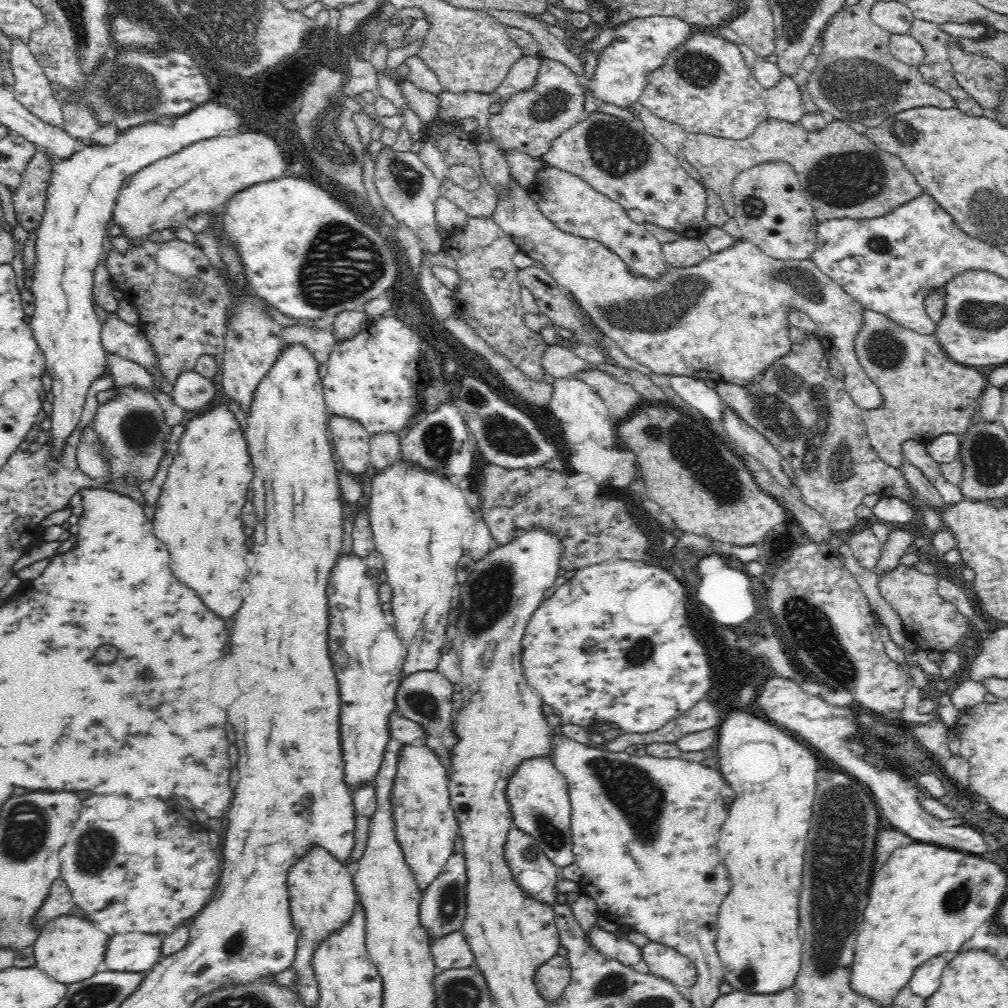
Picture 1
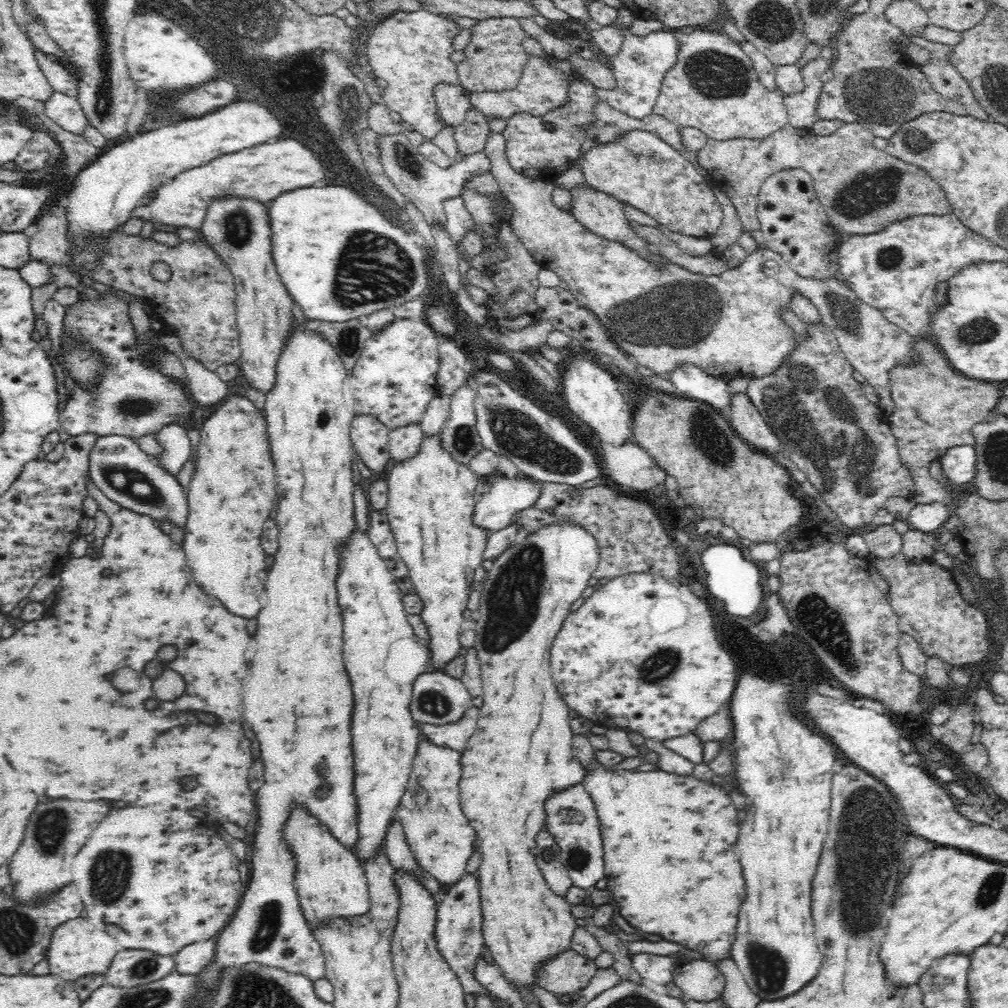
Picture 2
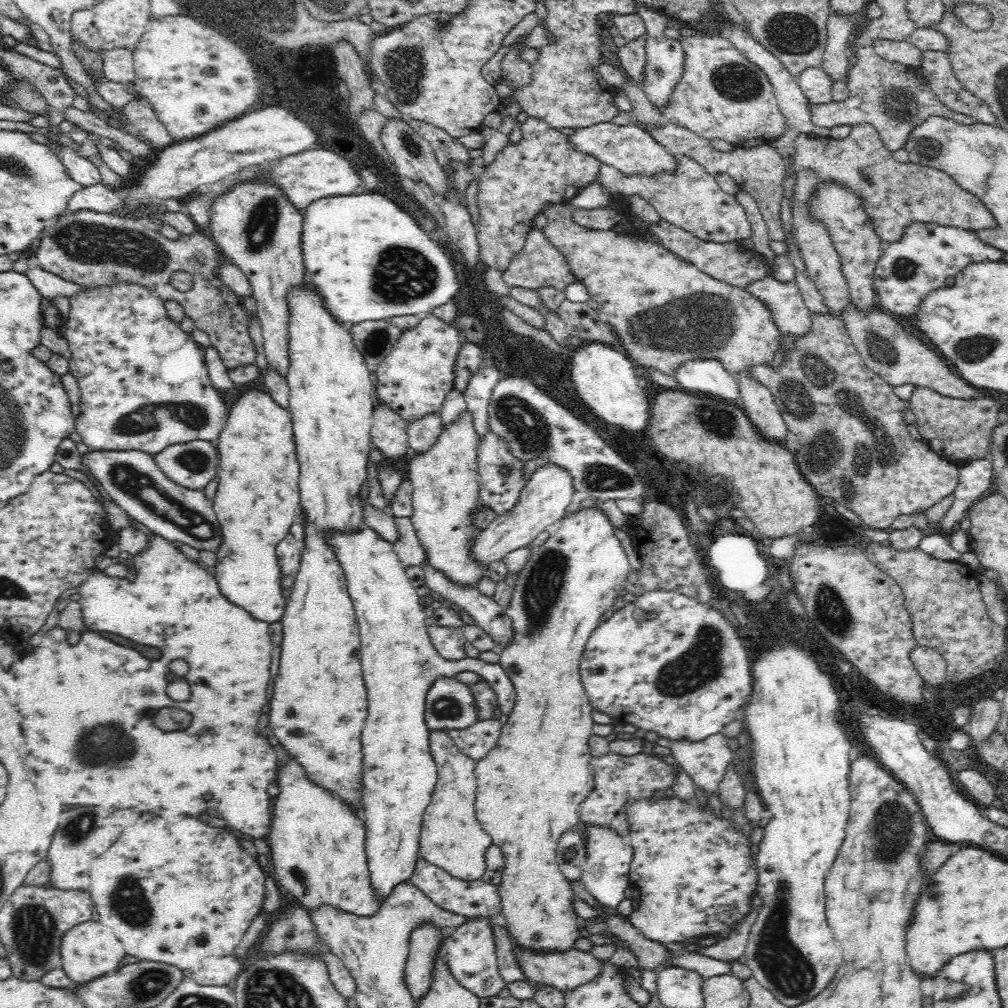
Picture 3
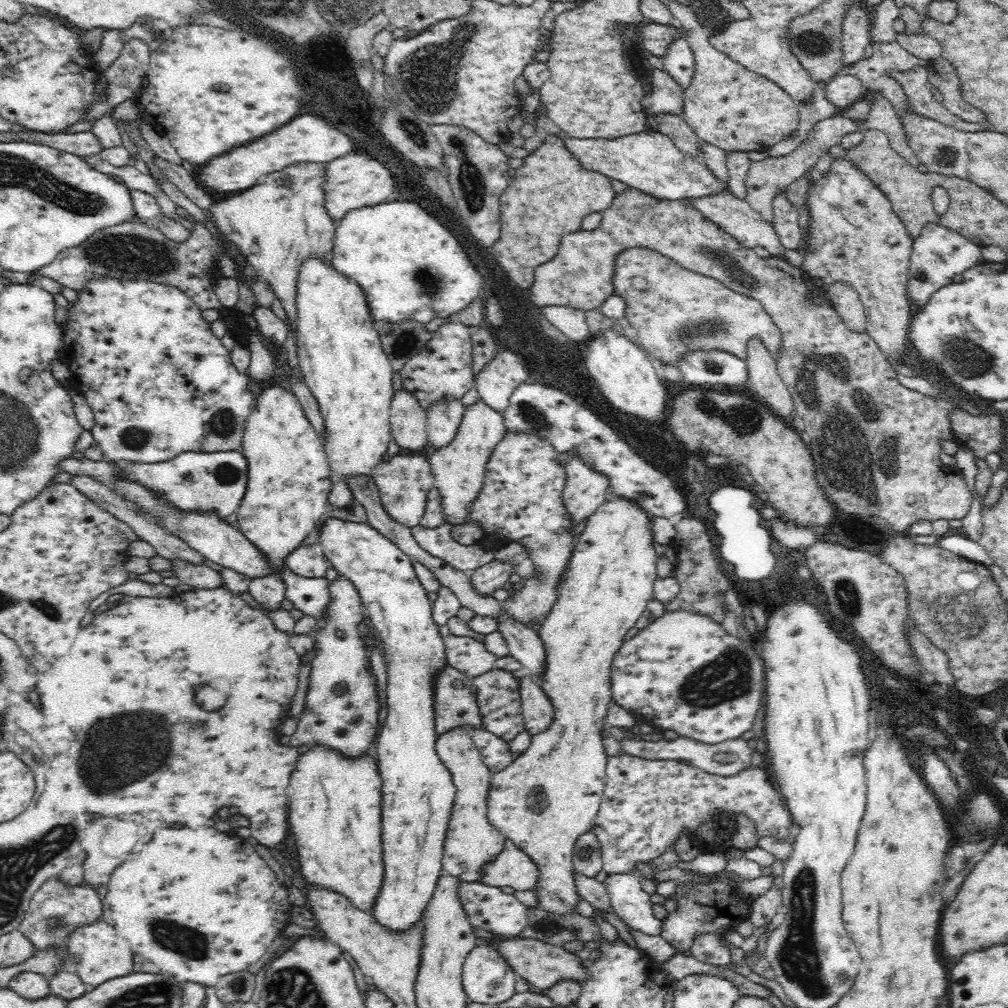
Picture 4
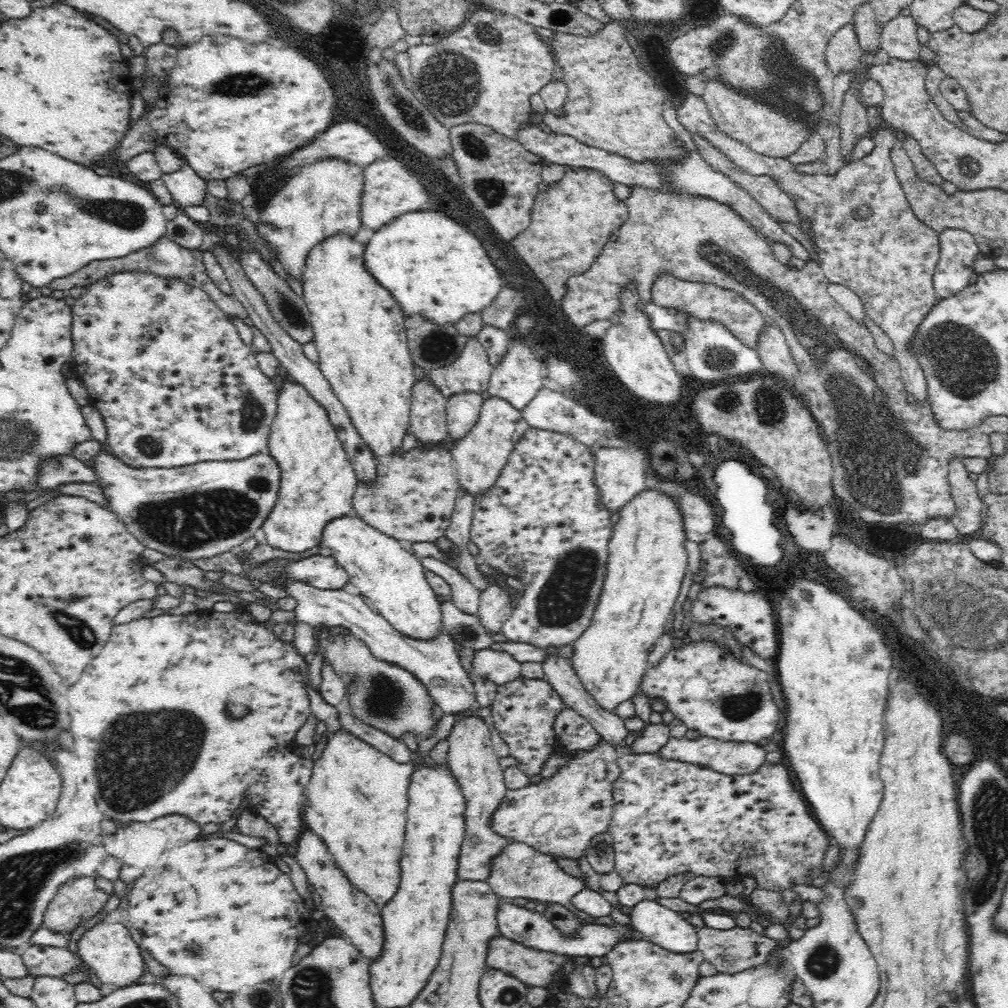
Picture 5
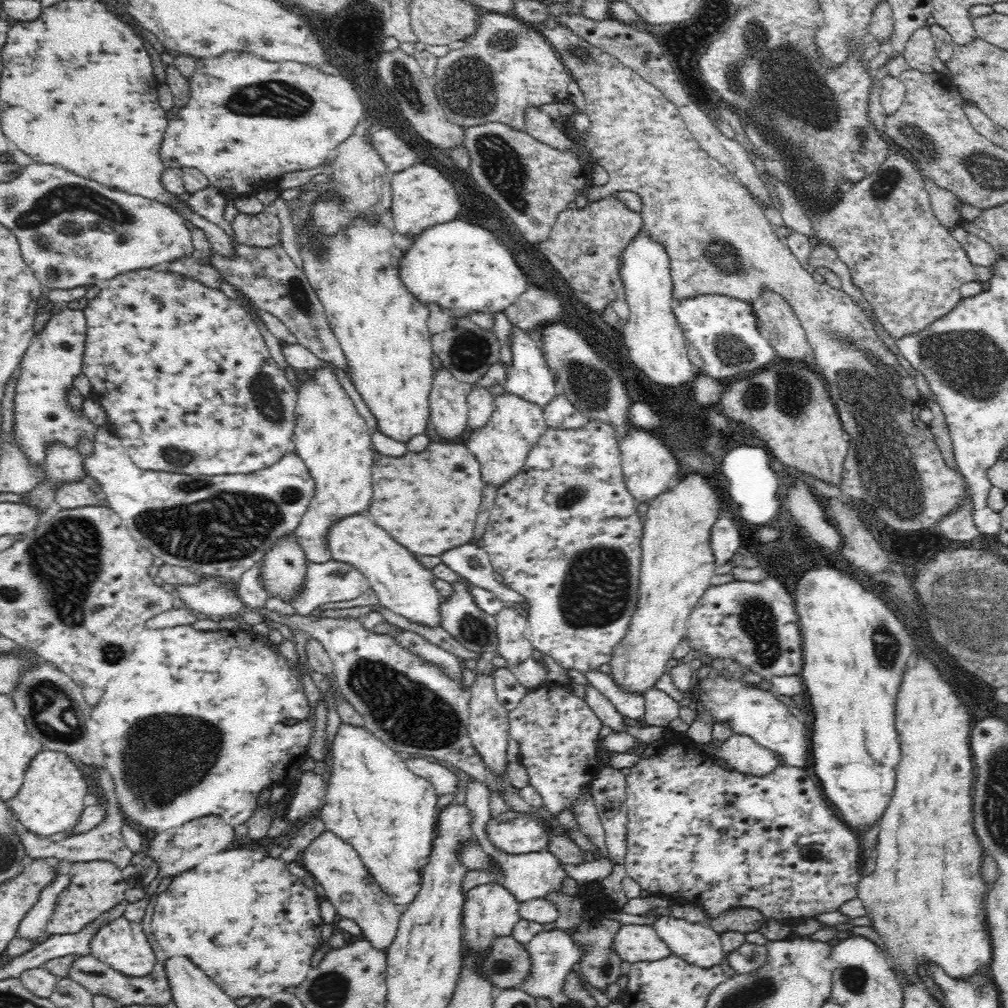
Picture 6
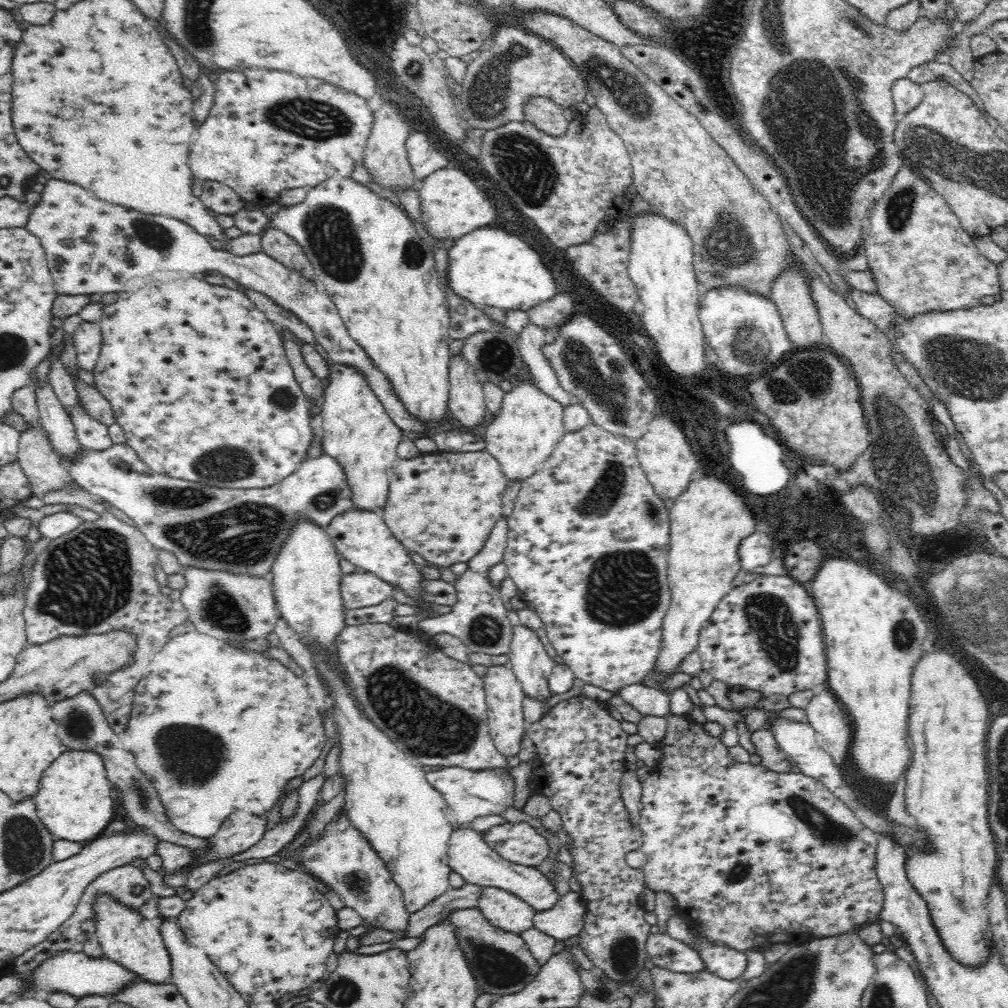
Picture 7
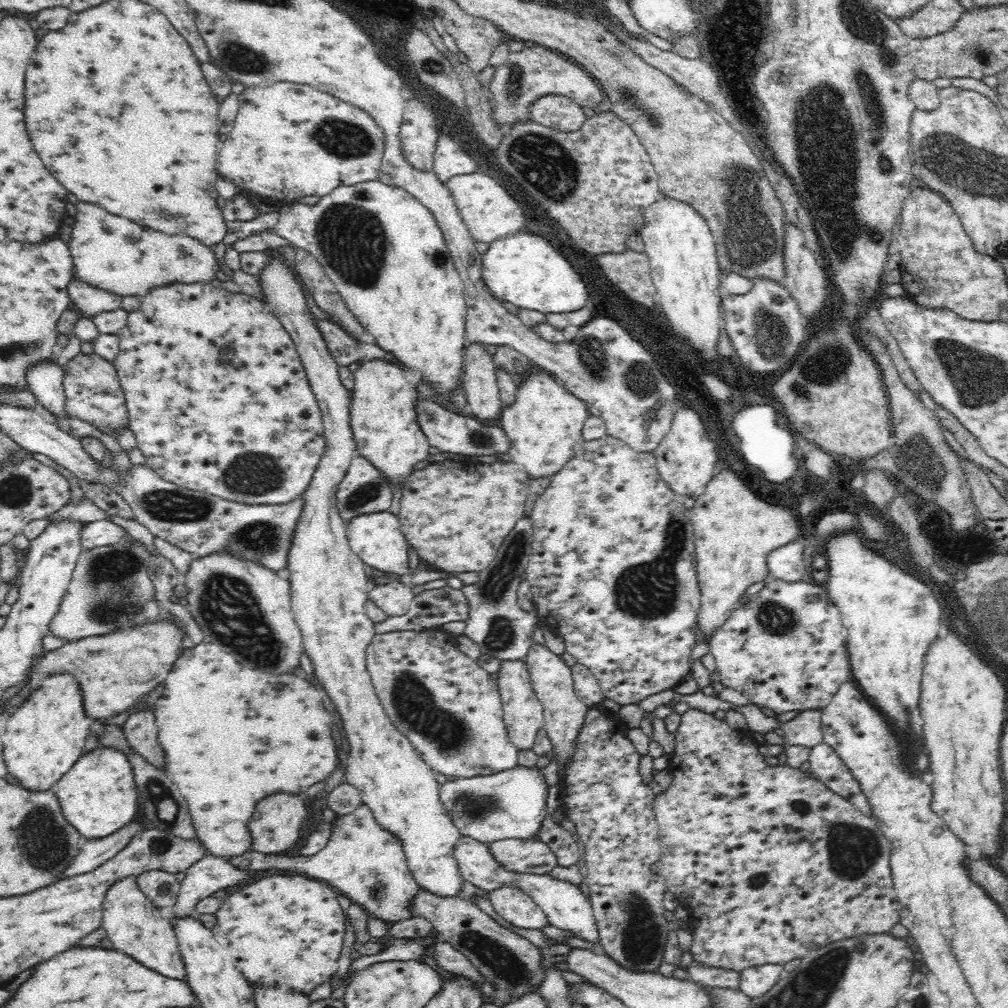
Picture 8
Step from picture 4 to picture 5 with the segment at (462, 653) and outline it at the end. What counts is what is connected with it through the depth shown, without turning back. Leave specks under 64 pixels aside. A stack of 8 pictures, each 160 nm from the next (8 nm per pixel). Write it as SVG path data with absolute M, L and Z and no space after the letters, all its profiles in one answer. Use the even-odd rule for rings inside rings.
M494 650L476 651L474 656L474 673L488 679L491 684L510 684L514 680L524 678L523 664L506 652Z

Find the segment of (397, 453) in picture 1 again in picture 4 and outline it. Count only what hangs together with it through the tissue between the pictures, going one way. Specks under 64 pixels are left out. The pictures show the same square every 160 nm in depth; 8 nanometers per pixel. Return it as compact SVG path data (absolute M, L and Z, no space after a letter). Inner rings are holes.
M461 398L440 400L427 410L428 443L432 446L447 445L459 429L468 405Z

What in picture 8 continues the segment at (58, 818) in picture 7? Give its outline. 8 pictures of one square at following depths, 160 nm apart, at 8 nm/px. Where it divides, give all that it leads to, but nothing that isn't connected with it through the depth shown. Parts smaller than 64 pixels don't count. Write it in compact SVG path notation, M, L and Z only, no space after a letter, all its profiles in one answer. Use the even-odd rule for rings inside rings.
M101 746L76 760L52 790L58 796L66 820L83 838L95 839L114 834L140 816L140 793L135 778L136 770L127 754Z

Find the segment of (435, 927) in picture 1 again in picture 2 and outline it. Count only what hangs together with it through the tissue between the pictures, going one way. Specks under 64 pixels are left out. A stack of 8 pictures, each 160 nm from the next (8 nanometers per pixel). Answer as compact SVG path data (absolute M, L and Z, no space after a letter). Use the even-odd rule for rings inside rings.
M465 874L459 881L455 881L453 889L445 896L438 899L436 922L436 942L441 955L445 958L451 969L459 978L463 989L468 994L488 992L483 984L475 978L475 964L482 958L483 945L481 914L481 896L479 884L475 875Z

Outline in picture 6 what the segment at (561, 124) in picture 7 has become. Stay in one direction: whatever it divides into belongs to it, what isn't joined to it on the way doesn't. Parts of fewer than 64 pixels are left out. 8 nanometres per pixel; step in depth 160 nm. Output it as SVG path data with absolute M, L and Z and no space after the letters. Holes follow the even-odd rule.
M532 106L525 111L525 131L528 134L558 150L572 148L572 141L568 138L568 134L554 121L540 106Z

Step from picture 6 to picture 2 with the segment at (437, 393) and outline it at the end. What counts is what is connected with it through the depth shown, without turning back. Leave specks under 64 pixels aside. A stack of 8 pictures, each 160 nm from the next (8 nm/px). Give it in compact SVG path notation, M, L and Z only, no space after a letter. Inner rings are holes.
M356 415L352 421L350 436L356 456L374 473L384 470L391 458L391 430L372 415Z

